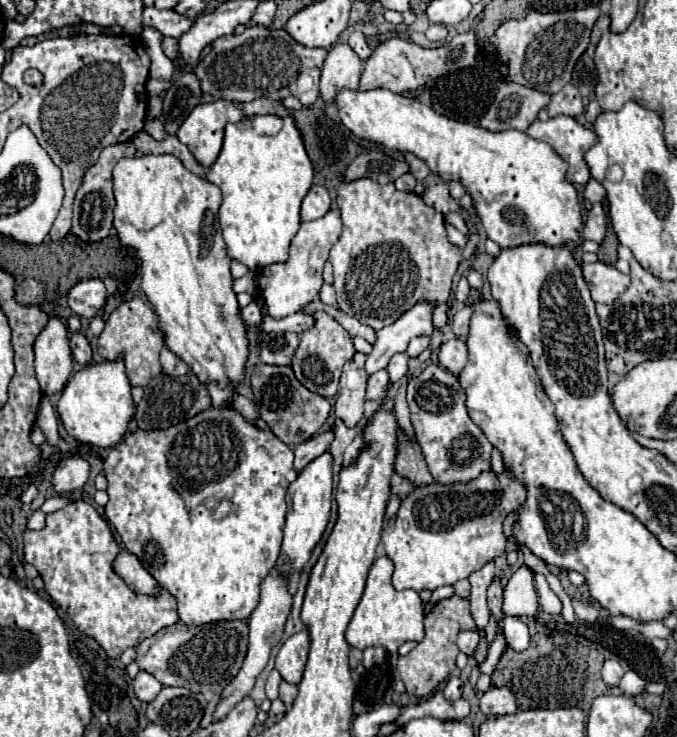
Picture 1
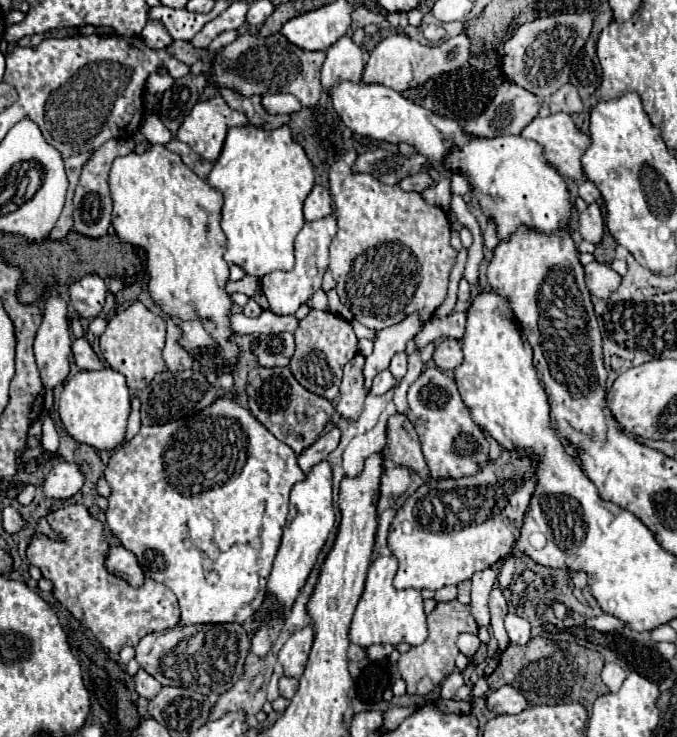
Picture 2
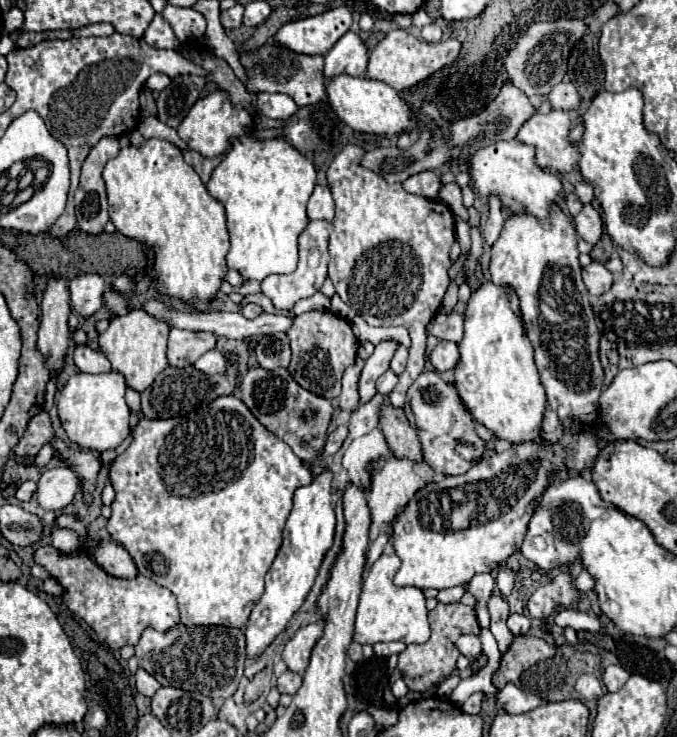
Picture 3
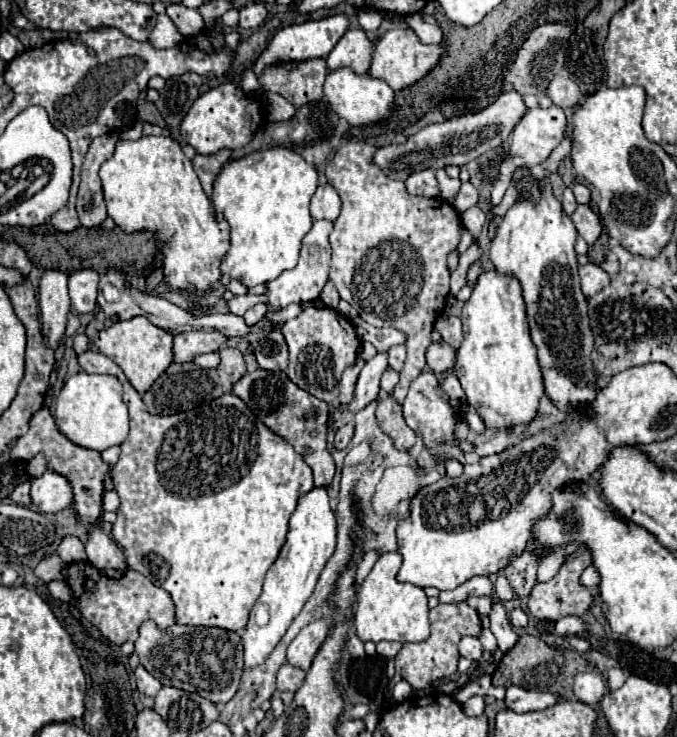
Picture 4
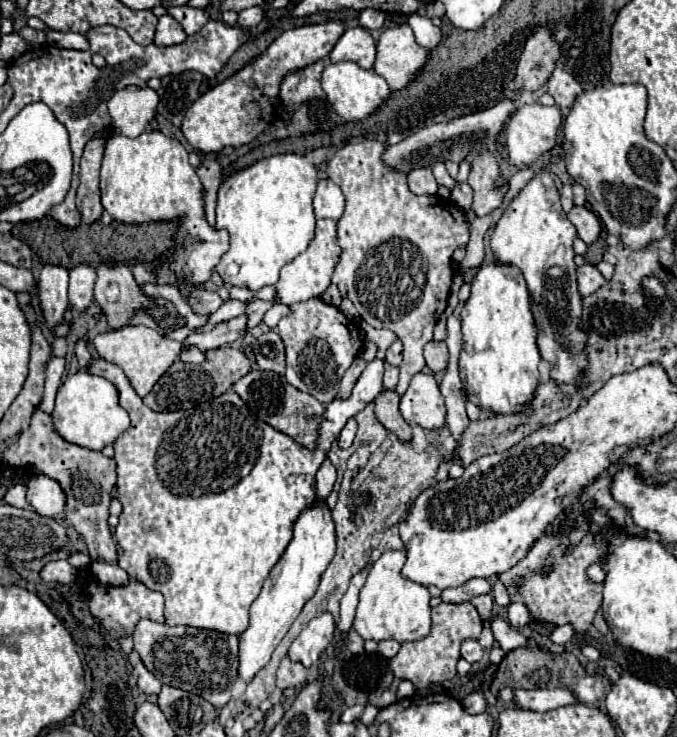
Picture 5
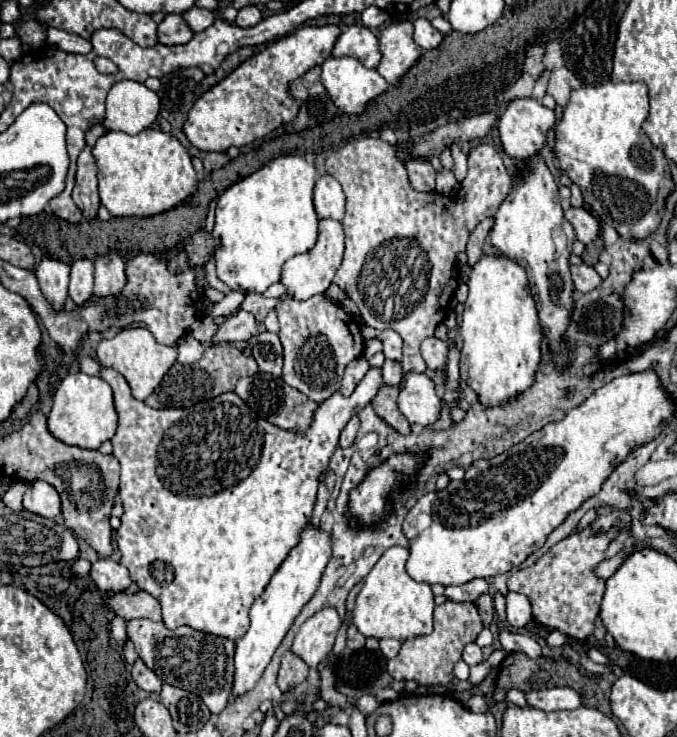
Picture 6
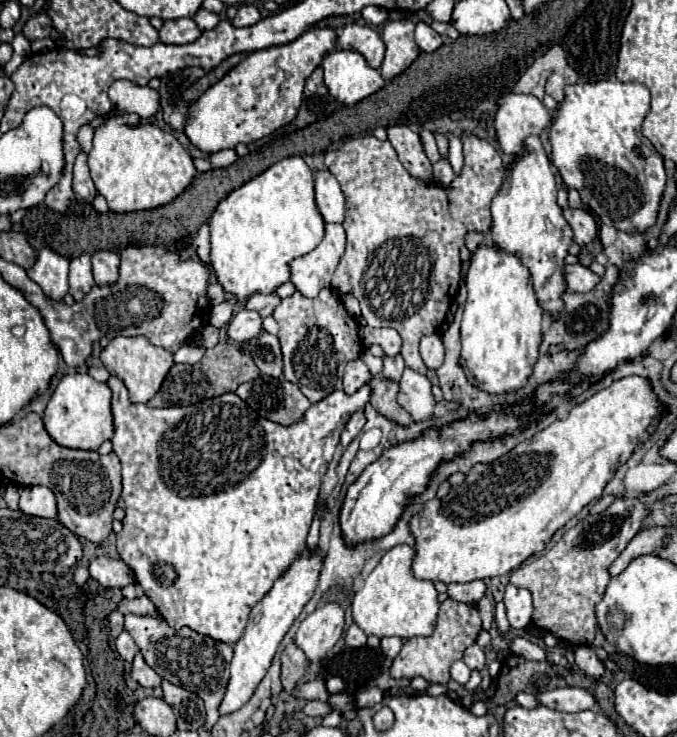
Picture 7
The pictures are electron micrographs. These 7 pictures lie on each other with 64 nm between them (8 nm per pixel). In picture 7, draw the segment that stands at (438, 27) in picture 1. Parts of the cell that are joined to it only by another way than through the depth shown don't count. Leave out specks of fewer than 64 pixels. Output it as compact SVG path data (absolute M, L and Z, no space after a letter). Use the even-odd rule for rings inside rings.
M418 22L416 24L416 44L420 46L422 52L434 52L436 48L442 46L442 38L438 32L434 32L428 24L424 22Z

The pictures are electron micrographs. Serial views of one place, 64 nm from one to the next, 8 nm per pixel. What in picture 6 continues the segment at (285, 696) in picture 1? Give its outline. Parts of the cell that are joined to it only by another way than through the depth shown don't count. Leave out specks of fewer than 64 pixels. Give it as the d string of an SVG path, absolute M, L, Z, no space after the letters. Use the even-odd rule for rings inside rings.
M288 650L282 656L282 664L280 664L280 672L278 672L278 688L282 692L288 692L290 688L294 688L300 682L304 682L306 676L308 676L308 666L302 662L302 658L294 656Z

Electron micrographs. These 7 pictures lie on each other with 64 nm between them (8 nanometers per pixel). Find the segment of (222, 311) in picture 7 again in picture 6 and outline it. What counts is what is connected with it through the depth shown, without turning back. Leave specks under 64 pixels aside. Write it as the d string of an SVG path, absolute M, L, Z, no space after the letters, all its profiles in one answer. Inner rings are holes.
M240 290L228 292L226 298L214 306L210 316L214 318L214 316L230 316L230 314L234 314L240 308L240 304L244 302L244 298L246 298L246 292L240 292Z

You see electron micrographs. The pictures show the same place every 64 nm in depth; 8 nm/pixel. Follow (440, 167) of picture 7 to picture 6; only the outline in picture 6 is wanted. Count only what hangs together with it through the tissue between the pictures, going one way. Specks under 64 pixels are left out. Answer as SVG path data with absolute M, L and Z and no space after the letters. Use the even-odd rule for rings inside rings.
M442 170L436 174L436 192L438 194L448 196L456 184L458 184L458 180L454 178L454 174L450 170Z

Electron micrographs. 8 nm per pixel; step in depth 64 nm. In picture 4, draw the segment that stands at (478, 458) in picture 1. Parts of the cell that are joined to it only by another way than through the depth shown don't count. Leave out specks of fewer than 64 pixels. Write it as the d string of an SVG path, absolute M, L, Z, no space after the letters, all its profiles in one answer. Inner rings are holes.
M422 372L412 384L410 384L410 390L408 390L408 396L402 404L404 408L404 418L406 418L406 424L422 436L424 440L424 446L430 450L430 454L434 456L436 462L442 462L446 466L446 476L460 476L464 466L458 462L458 460L450 460L448 456L442 456L440 454L440 444L442 442L452 442L452 444L458 444L462 448L464 454L472 452L476 446L470 442L470 440L464 440L464 442L458 442L456 436L454 436L454 426L456 426L456 412L454 408L450 406L450 396L442 390L438 378L432 374L432 372Z

